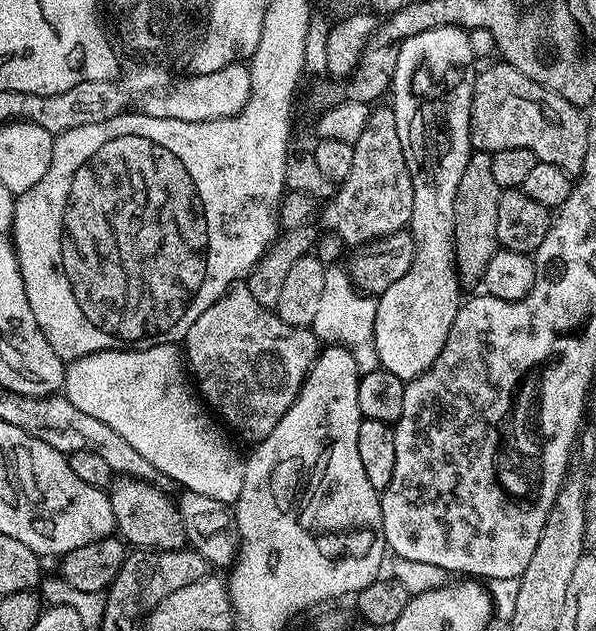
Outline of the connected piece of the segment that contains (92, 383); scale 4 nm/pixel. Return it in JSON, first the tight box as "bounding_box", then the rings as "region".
{"bounding_box":[64,343,246,505],"region":[[[165,343],[139,351],[101,351],[69,360],[64,397],[72,401],[76,409],[88,413],[88,417],[96,417],[96,421],[104,421],[108,429],[116,429],[116,433],[120,433],[148,465],[155,467],[167,480],[179,483],[179,488],[204,493],[204,497],[233,505],[238,502],[240,489],[244,489],[246,464],[243,456],[238,456],[237,449],[230,444],[231,436],[223,430],[205,402],[197,394],[190,395],[190,387],[192,391],[192,379],[183,352],[175,344]]]}

